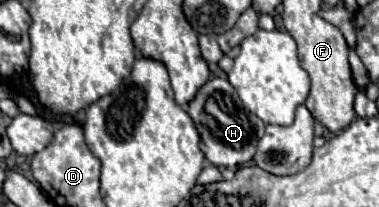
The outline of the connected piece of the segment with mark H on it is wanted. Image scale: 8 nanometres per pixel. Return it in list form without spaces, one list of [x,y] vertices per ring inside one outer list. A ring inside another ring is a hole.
[[[219,77],[209,79],[201,87],[197,97],[189,103],[187,113],[193,119],[195,129],[201,137],[201,151],[205,159],[217,167],[237,169],[243,163],[249,163],[255,155],[257,141],[265,133],[265,123],[259,117],[245,111],[243,103],[239,101],[235,89],[227,79],[219,79]]]

